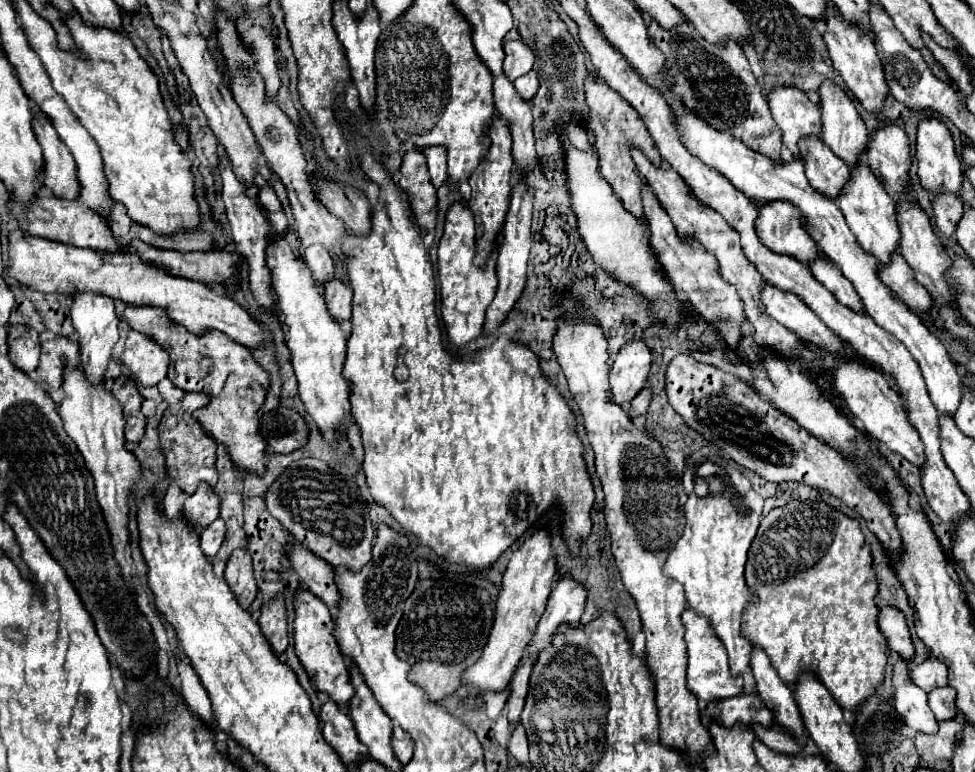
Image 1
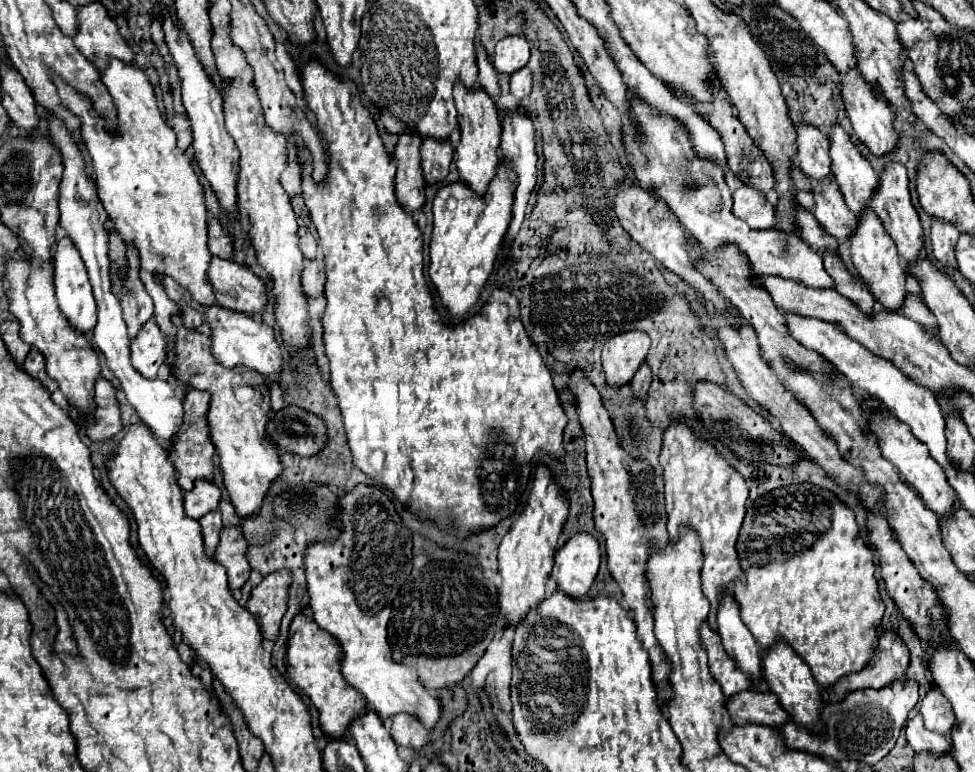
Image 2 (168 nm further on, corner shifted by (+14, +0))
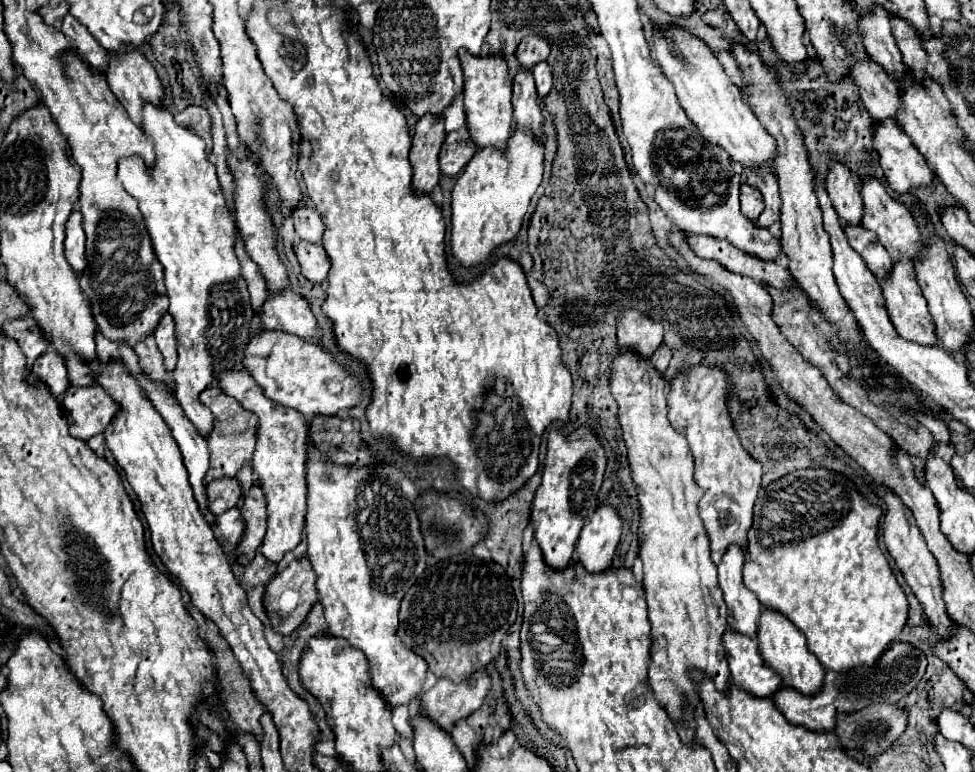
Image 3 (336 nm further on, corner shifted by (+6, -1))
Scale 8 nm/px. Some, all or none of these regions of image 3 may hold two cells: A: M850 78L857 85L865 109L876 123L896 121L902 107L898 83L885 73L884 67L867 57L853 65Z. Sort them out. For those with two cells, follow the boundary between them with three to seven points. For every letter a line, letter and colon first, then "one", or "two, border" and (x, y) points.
A: one

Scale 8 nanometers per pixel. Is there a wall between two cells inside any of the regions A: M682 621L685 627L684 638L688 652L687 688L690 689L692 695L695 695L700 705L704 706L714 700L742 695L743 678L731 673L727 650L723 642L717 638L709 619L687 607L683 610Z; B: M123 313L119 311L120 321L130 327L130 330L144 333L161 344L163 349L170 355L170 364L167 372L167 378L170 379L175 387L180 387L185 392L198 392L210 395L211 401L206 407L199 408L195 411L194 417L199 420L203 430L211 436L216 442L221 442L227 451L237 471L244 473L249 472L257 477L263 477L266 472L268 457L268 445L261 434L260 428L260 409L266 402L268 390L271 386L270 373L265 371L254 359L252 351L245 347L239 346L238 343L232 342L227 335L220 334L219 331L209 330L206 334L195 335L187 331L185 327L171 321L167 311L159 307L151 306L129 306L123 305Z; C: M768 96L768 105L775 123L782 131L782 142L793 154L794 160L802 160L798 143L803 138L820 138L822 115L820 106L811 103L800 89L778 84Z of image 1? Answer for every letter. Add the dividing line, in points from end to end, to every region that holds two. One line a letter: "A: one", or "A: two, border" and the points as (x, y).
A: one
B: one
C: one

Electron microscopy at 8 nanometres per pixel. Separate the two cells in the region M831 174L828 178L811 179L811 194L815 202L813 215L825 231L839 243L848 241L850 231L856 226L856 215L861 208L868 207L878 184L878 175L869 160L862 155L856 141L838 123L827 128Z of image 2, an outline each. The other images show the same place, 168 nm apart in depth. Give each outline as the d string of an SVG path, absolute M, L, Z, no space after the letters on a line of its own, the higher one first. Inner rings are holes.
M832 123L827 128L829 136L829 157L831 159L831 174L837 180L839 190L845 198L846 207L853 212L854 215L859 214L861 208L868 207L869 202L873 198L873 194L878 184L878 175L871 167L869 160L862 155L856 141L845 132L845 129L838 123Z
M830 174L828 178L811 179L810 182L815 219L839 243L848 241L850 231L856 226L856 215L846 207L837 180Z

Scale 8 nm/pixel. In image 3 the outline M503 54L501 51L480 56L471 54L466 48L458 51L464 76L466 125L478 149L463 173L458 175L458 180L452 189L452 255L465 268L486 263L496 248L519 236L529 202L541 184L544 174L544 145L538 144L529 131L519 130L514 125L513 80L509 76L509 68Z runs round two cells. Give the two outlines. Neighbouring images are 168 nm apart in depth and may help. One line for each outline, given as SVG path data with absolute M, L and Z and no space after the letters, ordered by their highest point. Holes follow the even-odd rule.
M466 48L458 51L464 76L466 125L477 149L506 149L515 127L512 107L513 80L509 76L509 68L503 54L501 51L480 56L471 54Z
M515 126L506 149L492 147L478 149L463 173L458 175L458 180L452 189L451 247L452 255L462 267L472 268L486 263L496 248L519 236L529 202L543 178L543 153L544 145L538 144L529 131L519 130Z

